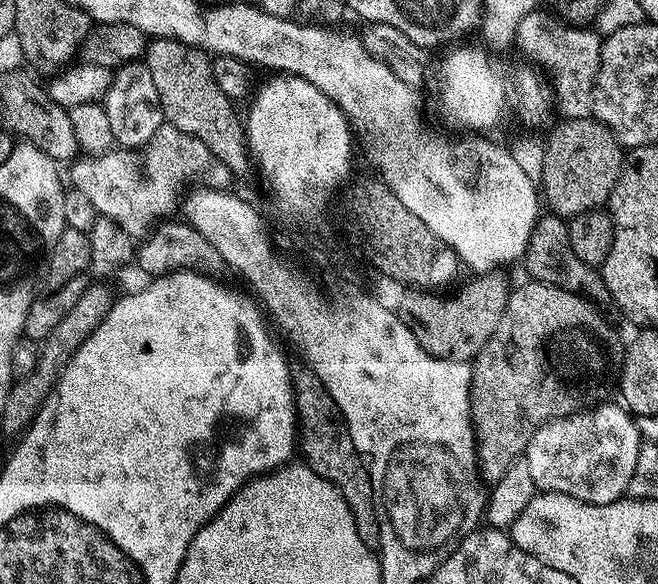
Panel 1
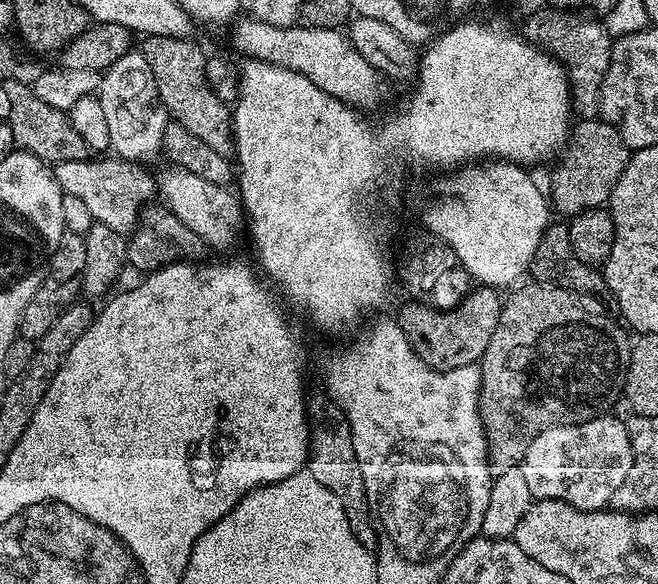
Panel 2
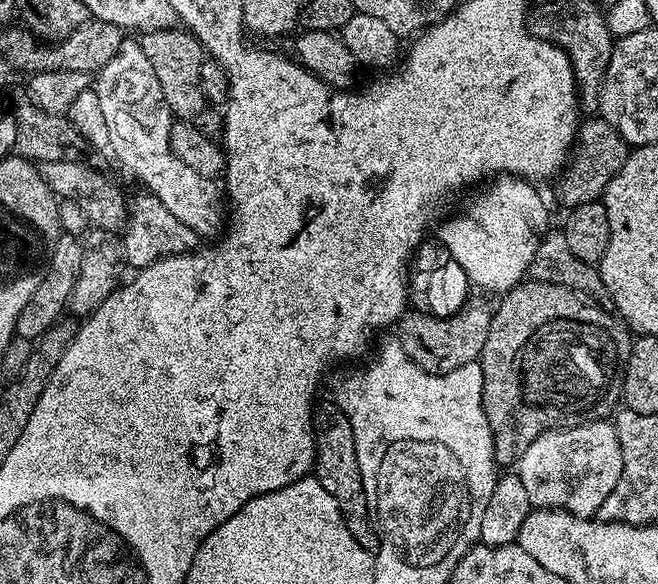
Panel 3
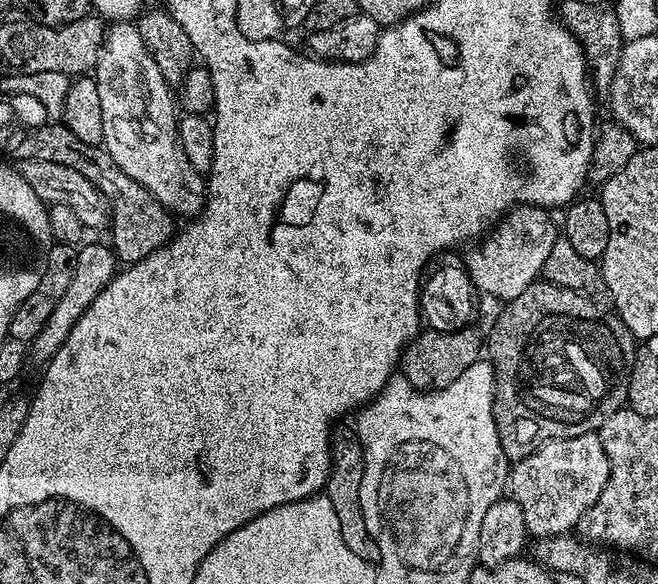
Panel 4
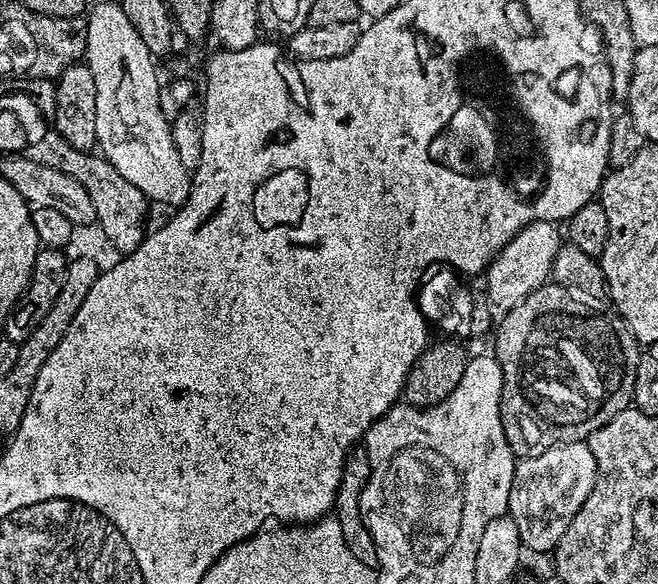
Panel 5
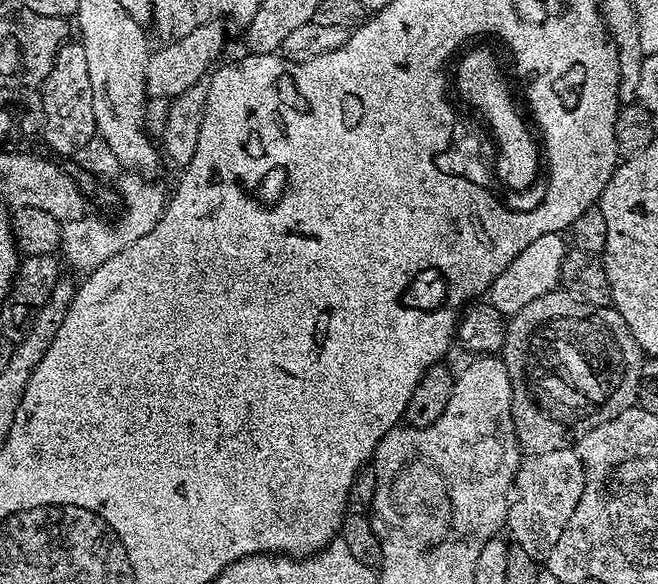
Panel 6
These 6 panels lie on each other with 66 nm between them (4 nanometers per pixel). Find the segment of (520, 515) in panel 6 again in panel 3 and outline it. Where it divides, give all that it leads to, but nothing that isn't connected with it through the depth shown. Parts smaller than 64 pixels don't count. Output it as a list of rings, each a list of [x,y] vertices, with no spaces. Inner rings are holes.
[[[607,419],[543,432],[530,442],[518,462],[518,475],[526,494],[530,494],[533,509],[560,508],[581,518],[599,513],[602,502],[618,486],[623,469],[624,455],[616,425]]]

